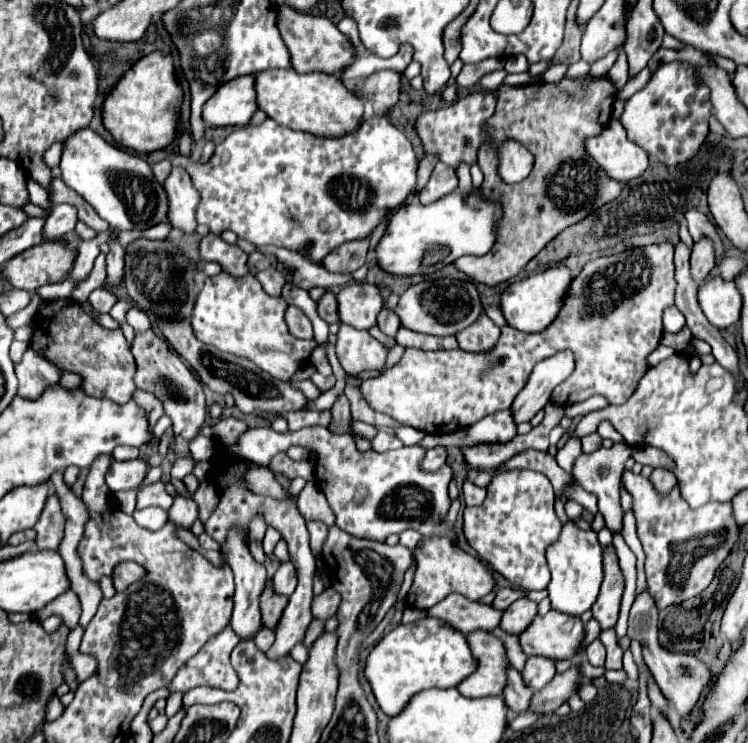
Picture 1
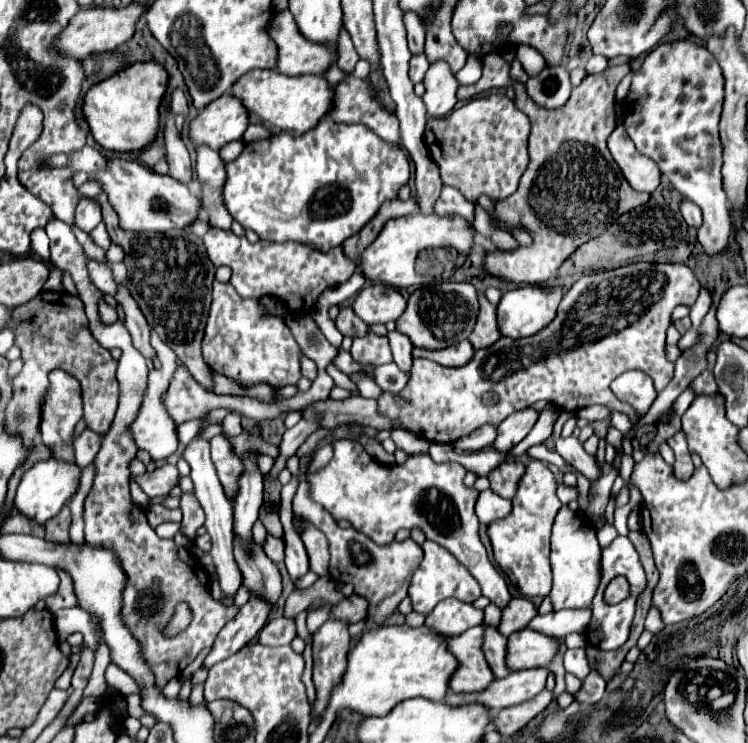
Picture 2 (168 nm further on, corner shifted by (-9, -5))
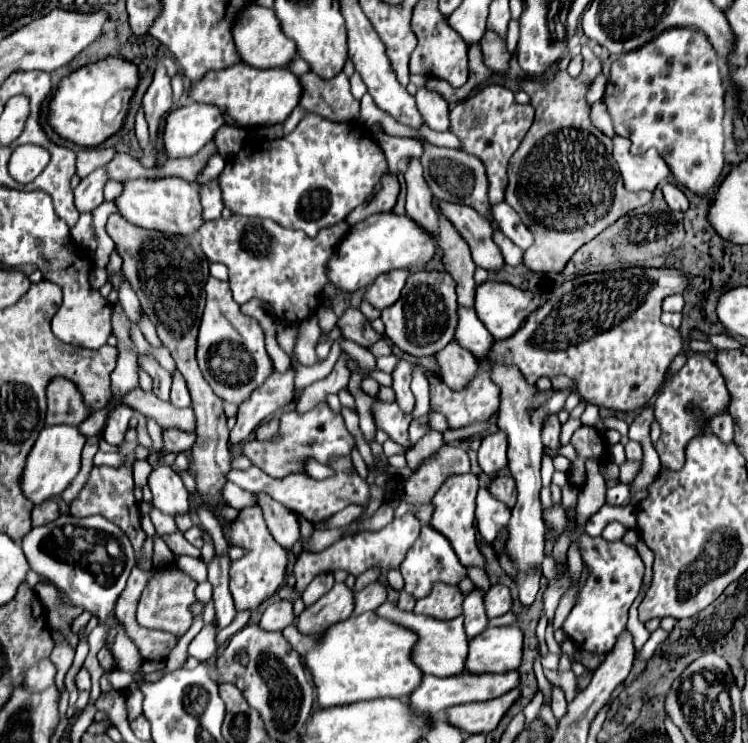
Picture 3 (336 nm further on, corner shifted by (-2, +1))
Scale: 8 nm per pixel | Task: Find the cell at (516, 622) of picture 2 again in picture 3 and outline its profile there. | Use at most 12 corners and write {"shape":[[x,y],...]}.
{"shape":[[490,585],[484,595],[488,617],[508,613],[512,607],[508,587]]}

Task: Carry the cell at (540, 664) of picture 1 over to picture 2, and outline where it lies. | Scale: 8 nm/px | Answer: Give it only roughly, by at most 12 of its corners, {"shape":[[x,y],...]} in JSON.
{"shape":[[523,669],[495,679],[489,691],[447,693],[447,703],[515,707],[545,689],[549,671]]}

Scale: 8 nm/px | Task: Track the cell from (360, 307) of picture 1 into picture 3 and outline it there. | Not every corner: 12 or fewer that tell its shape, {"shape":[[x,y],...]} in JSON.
{"shape":[[396,269],[366,289],[364,299],[376,309],[396,303],[408,269]]}

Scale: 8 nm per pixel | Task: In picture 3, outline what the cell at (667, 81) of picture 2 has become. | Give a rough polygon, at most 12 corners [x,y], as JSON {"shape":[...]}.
{"shape":[[702,31],[616,57],[616,135],[678,183],[716,187],[724,85]]}

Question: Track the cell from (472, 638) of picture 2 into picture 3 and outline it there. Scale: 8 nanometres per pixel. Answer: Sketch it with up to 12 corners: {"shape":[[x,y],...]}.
{"shape":[[382,603],[376,613],[418,635],[412,661],[436,677],[464,671],[464,617],[438,621]]}

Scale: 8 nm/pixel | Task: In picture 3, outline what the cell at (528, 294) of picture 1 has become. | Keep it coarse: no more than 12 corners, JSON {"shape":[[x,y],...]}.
{"shape":[[508,283],[476,287],[476,315],[496,341],[514,335],[540,299]]}

